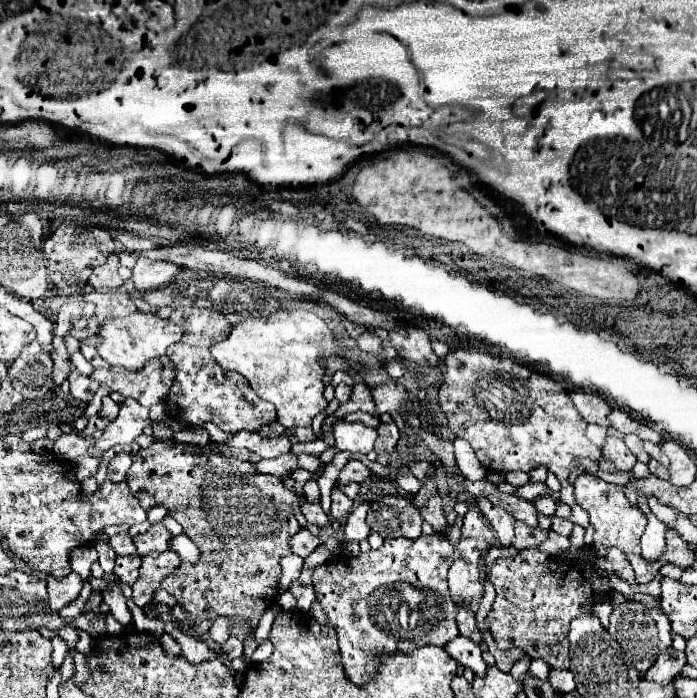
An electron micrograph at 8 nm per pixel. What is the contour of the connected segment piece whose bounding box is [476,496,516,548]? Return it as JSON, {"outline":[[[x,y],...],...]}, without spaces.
{"outline":[[[484,496],[476,498],[476,508],[482,512],[482,516],[486,516],[486,520],[490,522],[490,526],[494,528],[500,546],[502,548],[510,548],[512,538],[514,538],[514,522],[516,520],[506,510],[490,504]]]}

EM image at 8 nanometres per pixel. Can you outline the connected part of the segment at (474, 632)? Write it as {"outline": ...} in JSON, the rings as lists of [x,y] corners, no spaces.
{"outline":[[[464,604],[460,606],[460,610],[458,610],[458,614],[456,614],[456,620],[458,620],[458,630],[460,630],[462,636],[474,640],[482,650],[488,650],[486,644],[482,642],[482,632],[480,632],[478,626],[476,626],[474,614],[470,614],[470,610],[466,610]]]}

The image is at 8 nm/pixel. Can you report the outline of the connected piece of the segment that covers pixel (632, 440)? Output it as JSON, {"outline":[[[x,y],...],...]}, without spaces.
{"outline":[[[628,434],[626,438],[624,438],[624,442],[626,442],[626,446],[628,446],[628,450],[632,450],[632,454],[640,460],[640,462],[648,462],[650,460],[650,456],[644,452],[644,448],[642,448],[642,440],[636,436],[636,434]]]}

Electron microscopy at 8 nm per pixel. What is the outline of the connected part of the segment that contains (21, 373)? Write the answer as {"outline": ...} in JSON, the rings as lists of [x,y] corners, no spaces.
{"outline":[[[38,342],[26,344],[20,356],[8,368],[14,390],[18,390],[28,400],[42,398],[54,386],[50,360],[52,358],[42,352]]]}

